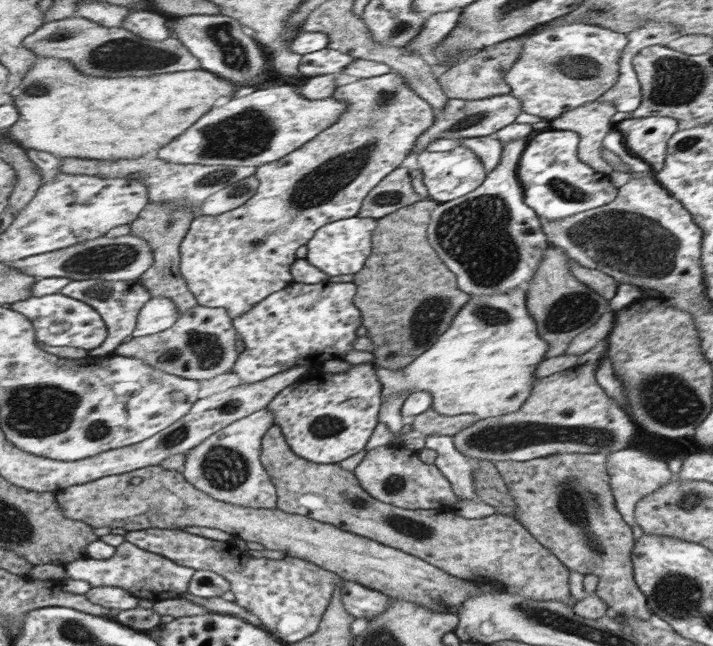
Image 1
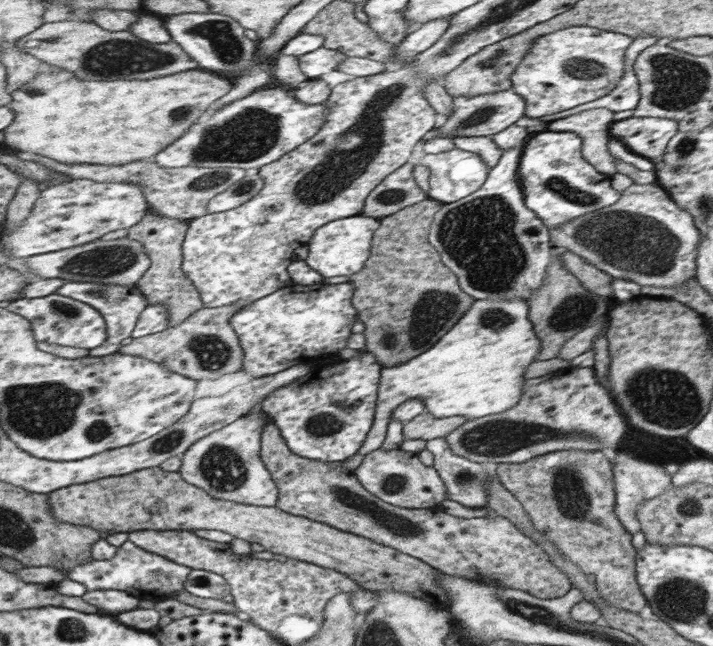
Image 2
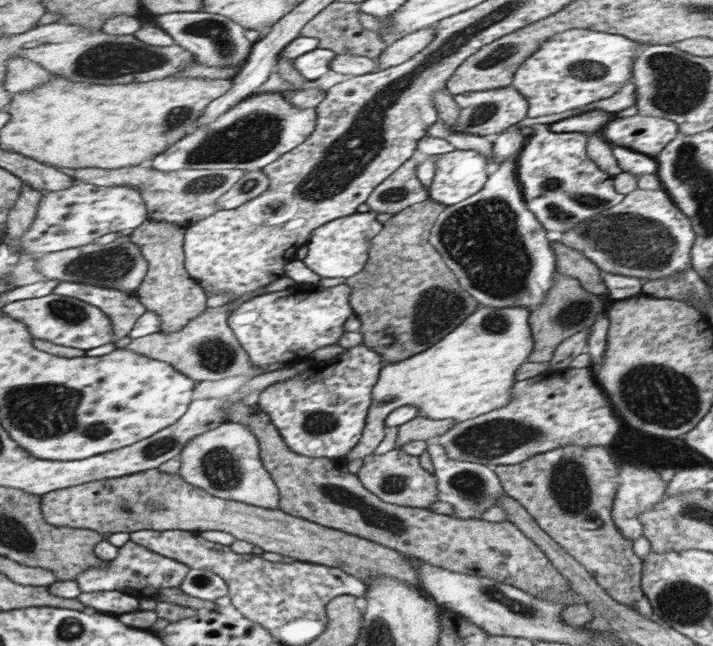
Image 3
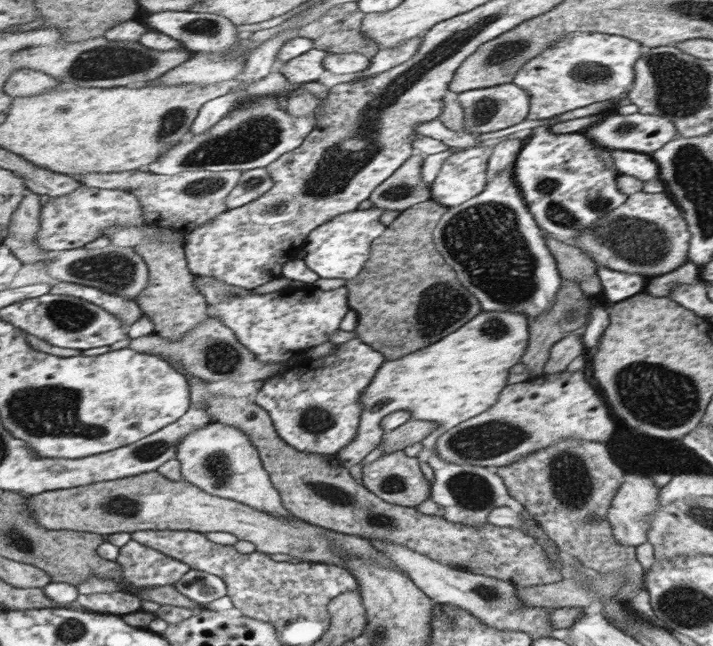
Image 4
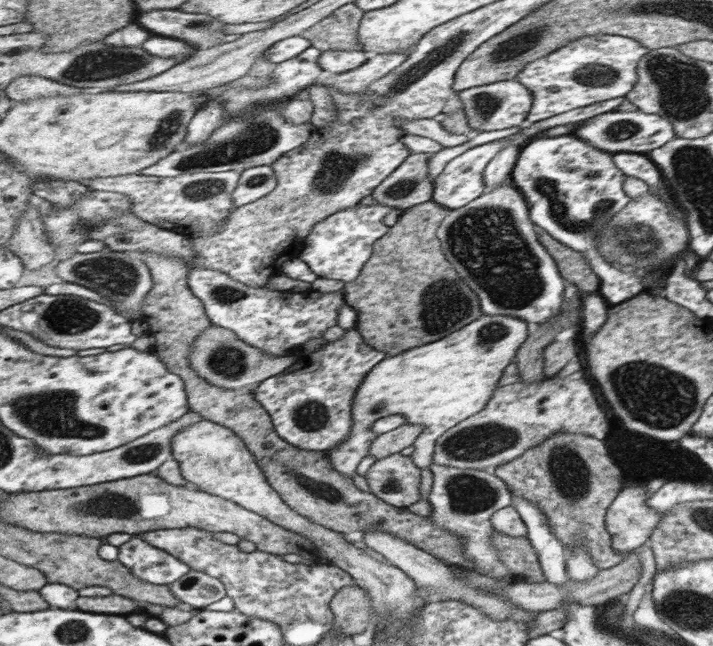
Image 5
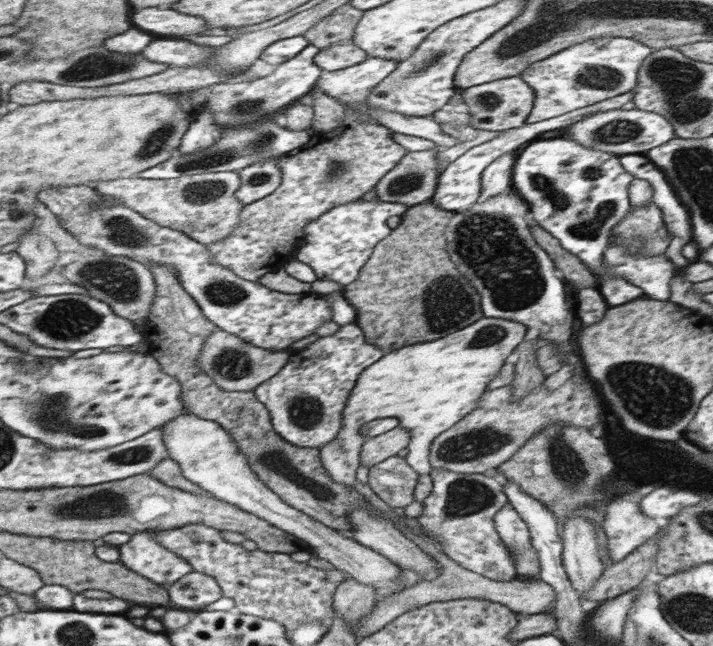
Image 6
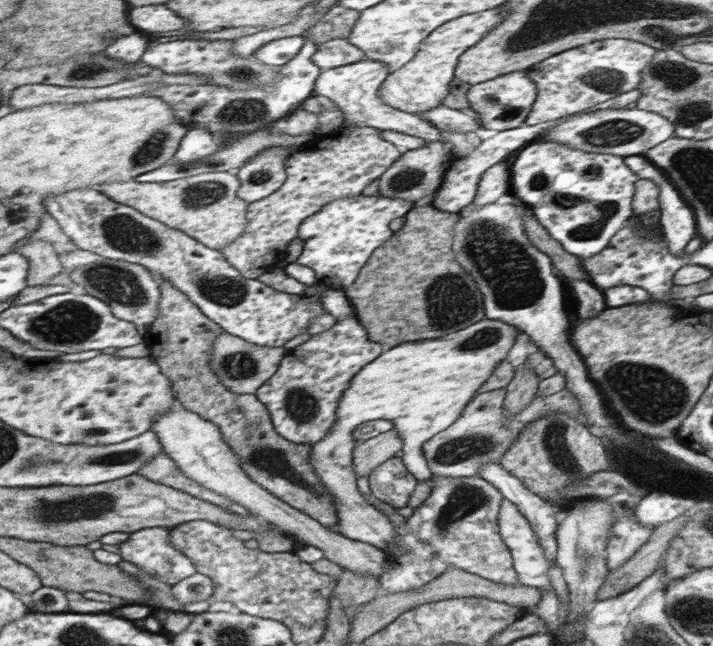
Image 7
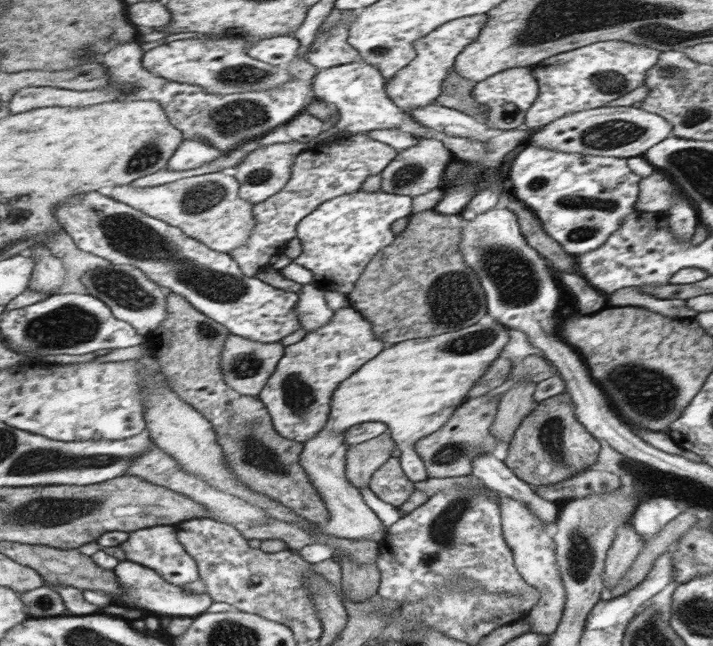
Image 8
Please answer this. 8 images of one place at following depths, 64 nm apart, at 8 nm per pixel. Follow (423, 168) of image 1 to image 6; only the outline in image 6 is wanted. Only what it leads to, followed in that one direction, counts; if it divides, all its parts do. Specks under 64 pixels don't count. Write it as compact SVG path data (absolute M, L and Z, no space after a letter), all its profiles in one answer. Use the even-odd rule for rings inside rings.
M630 91L625 95L614 96L613 99L603 100L601 103L581 108L578 111L567 112L565 115L548 118L548 120L540 120L540 122L534 122L534 124L526 122L526 124L522 125L520 128L502 131L502 133L494 139L470 148L442 171L440 183L437 184L436 194L433 195L432 202L440 208L453 213L470 208L471 204L474 204L477 201L477 198L481 193L481 176L483 170L502 153L505 153L506 151L517 151L525 142L530 143L531 141L536 140L539 134L556 129L564 129L566 126L570 126L597 112L620 109L624 104L628 104L628 102L633 99L633 96L633 91Z

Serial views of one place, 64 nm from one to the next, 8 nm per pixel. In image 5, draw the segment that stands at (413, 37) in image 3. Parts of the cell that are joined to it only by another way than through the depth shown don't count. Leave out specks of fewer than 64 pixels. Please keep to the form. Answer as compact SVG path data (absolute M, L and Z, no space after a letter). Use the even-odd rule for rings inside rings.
M411 52L372 54L362 66L337 74L334 82L326 86L330 89L340 89L346 94L363 91L377 78L388 74L402 64Z

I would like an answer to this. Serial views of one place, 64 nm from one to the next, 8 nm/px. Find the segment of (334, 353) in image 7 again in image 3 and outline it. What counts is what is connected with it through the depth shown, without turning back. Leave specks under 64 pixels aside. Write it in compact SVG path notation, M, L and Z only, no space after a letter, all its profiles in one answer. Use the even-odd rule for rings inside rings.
M367 345L346 349L332 360L319 362L315 370L278 382L259 395L258 408L269 413L285 443L302 456L342 459L365 432L373 388L385 363L380 353Z

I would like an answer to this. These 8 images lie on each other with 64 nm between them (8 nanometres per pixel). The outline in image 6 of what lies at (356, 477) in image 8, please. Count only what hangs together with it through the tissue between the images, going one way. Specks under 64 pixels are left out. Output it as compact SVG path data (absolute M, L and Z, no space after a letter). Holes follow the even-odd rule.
M396 427L384 434L370 437L362 445L361 464L374 466L394 456L409 446L411 432L404 427Z

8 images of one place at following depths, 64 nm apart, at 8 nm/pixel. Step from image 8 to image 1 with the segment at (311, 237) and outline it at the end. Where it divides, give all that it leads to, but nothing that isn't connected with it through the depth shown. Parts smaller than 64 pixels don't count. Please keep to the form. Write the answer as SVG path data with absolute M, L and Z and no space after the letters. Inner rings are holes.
M358 215L325 224L310 239L305 260L329 277L356 274L356 272L360 274L360 270L364 270L362 266L364 266L364 262L372 250L370 238L372 238L374 226L376 226L376 219L358 218Z

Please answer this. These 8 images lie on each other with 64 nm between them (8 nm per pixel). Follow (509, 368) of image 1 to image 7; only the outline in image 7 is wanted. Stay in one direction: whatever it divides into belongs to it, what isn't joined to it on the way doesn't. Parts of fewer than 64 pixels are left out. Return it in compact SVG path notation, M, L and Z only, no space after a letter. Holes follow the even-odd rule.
M482 320L450 336L400 344L378 356L374 364L366 364L366 368L354 376L354 384L350 384L342 395L336 426L320 443L310 444L312 458L309 461L334 496L338 532L352 540L373 544L387 554L397 548L398 533L391 520L384 513L376 512L358 491L353 463L353 452L358 444L353 435L354 429L371 420L393 422L394 429L403 438L402 460L406 468L418 481L429 481L434 474L425 456L424 444L457 422L462 411L477 397L478 389L505 360L519 331L518 327L498 320ZM478 334L486 338L480 340L482 346L476 344Z

